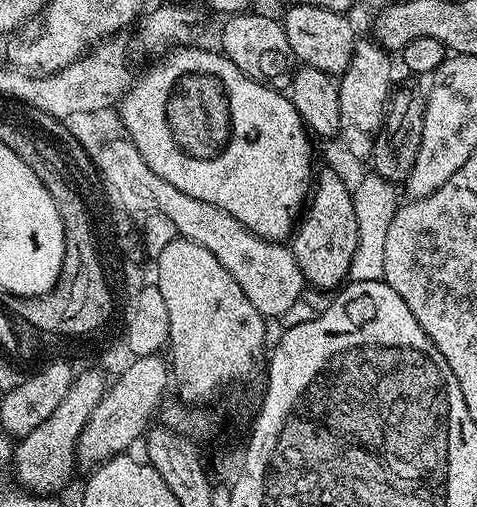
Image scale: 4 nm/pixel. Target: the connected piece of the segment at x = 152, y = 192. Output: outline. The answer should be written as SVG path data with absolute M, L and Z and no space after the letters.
M129 139L106 141L96 154L96 166L101 177L101 188L105 200L111 206L118 206L130 215L157 215L172 219L179 234L190 241L200 243L220 259L220 263L240 283L244 295L248 295L248 303L256 307L267 319L286 313L298 301L304 290L302 272L296 263L294 254L285 244L266 241L256 236L252 230L246 229L228 211L216 207L212 203L204 203L200 199L192 199L192 195L184 195L172 187L136 151L134 142Z

